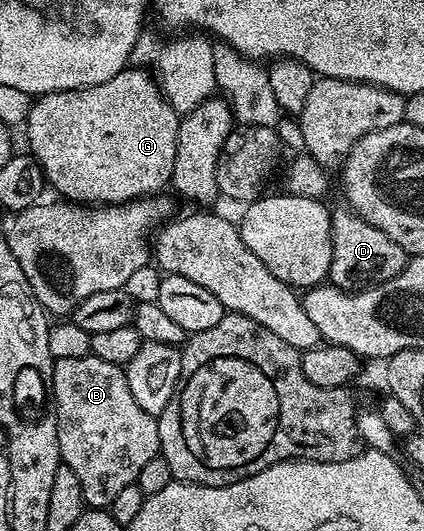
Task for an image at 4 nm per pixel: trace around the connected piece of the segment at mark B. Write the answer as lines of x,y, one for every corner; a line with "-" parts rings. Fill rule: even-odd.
91,355
82,359
53,360
50,397
52,401
56,400
54,416
62,464
74,471
87,508
108,509
124,488
136,484
142,467
146,467
150,459
160,456
156,417
138,407
138,399
134,399
130,391
127,372
121,366

